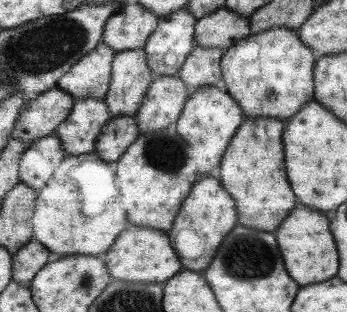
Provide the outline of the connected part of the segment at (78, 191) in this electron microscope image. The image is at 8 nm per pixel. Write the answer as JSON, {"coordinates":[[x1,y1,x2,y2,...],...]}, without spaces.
{"coordinates":[[93,153,82,155,65,155,63,160,52,172,52,178,47,180,43,188,39,188,35,194,36,206,31,216,32,240,43,245,54,257,64,257,69,255,91,255,101,256,105,252,117,235,129,226,126,212,117,206,119,191,114,184,115,173,112,165,99,159]]}

